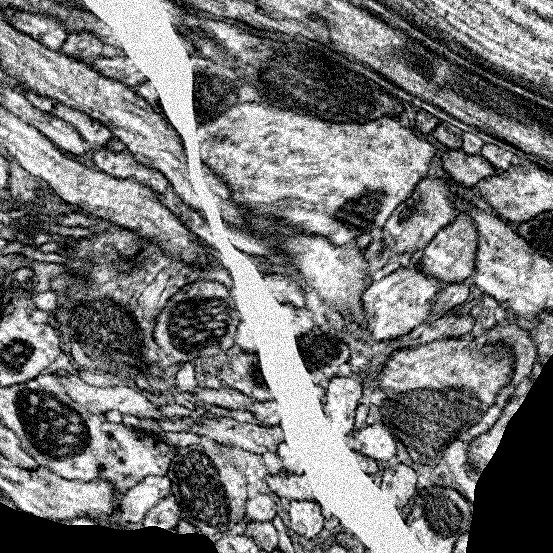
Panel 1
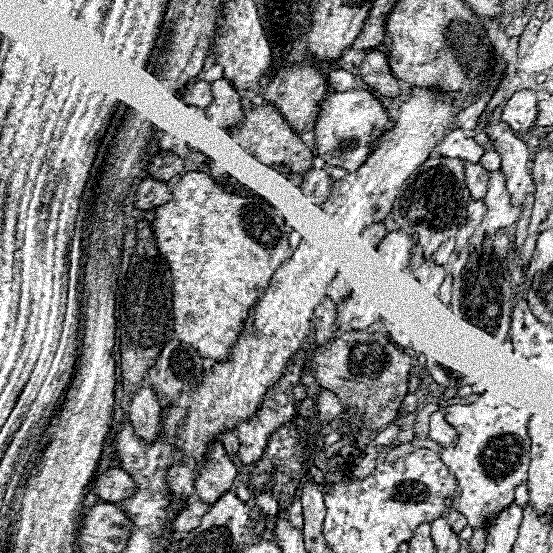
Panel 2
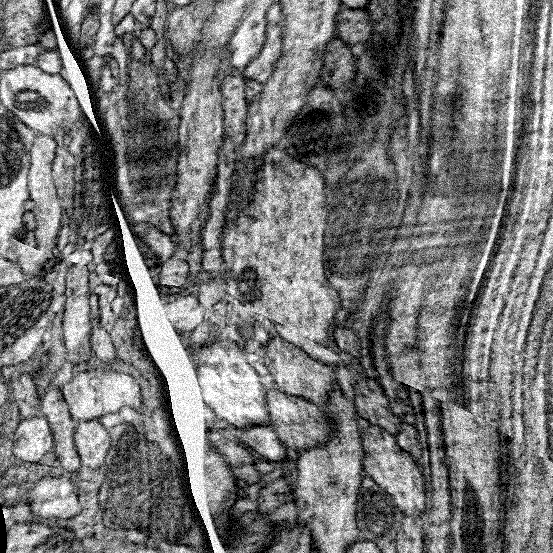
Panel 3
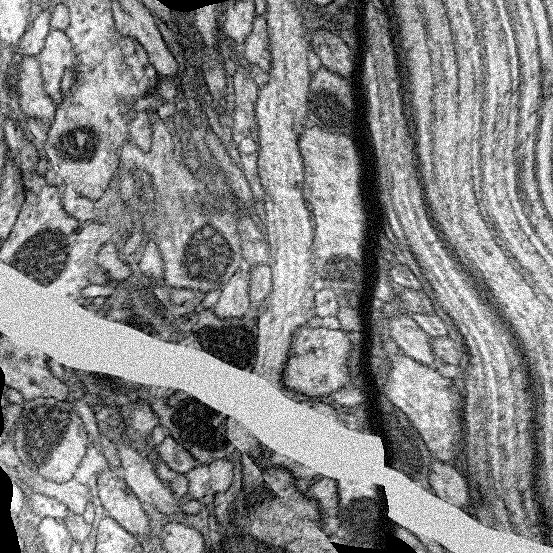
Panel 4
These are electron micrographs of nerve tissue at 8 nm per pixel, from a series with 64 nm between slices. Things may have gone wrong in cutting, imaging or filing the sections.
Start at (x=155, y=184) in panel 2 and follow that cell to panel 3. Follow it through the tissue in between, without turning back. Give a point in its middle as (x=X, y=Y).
(x=347, y=341)

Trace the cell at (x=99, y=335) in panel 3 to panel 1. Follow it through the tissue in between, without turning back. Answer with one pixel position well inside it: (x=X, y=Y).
(x=272, y=412)

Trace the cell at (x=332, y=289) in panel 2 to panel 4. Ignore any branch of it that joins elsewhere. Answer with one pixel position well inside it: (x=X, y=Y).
(x=261, y=284)

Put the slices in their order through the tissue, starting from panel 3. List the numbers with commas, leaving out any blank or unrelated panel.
3, 1, 4, 2

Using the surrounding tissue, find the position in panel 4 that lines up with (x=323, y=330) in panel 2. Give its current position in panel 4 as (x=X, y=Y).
(x=258, y=242)

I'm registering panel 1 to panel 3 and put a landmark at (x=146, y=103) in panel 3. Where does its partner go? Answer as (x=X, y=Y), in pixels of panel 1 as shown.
(x=76, y=252)

